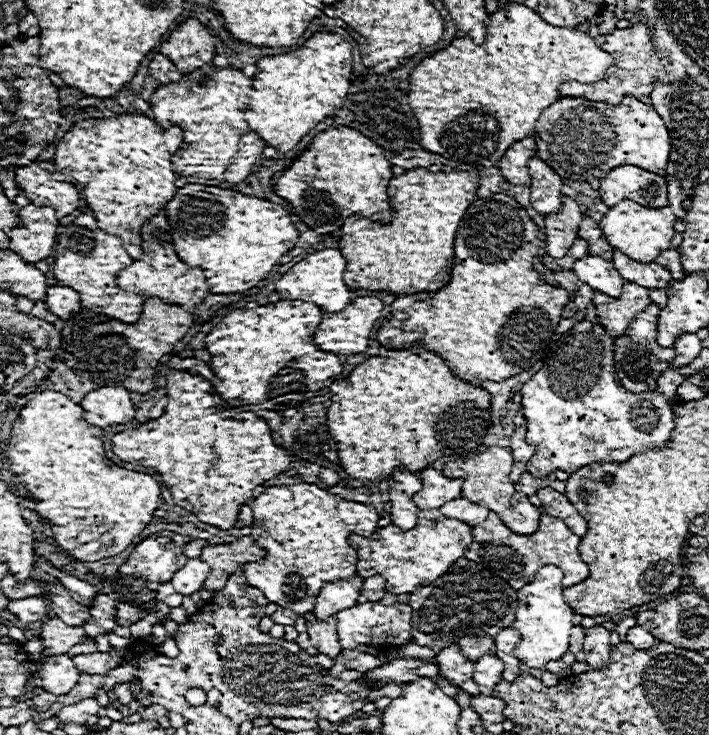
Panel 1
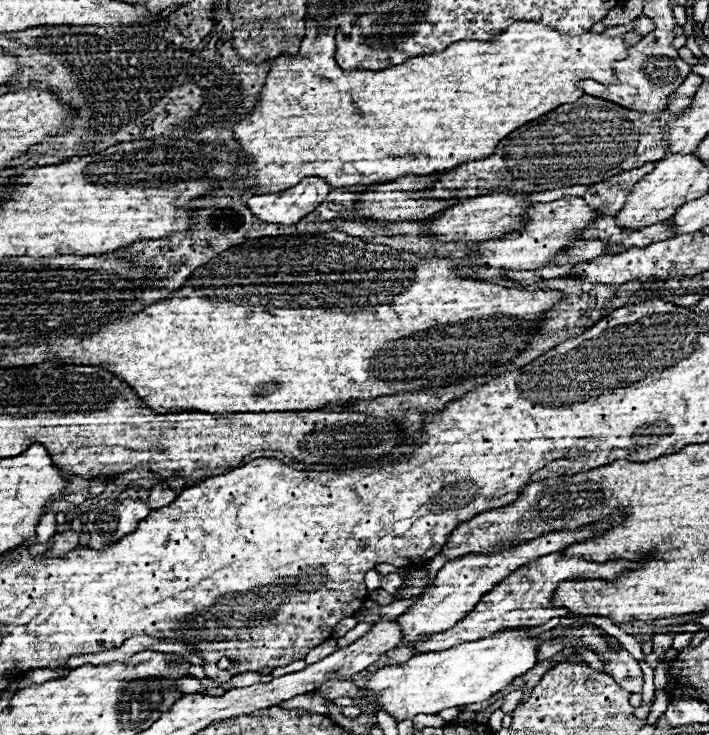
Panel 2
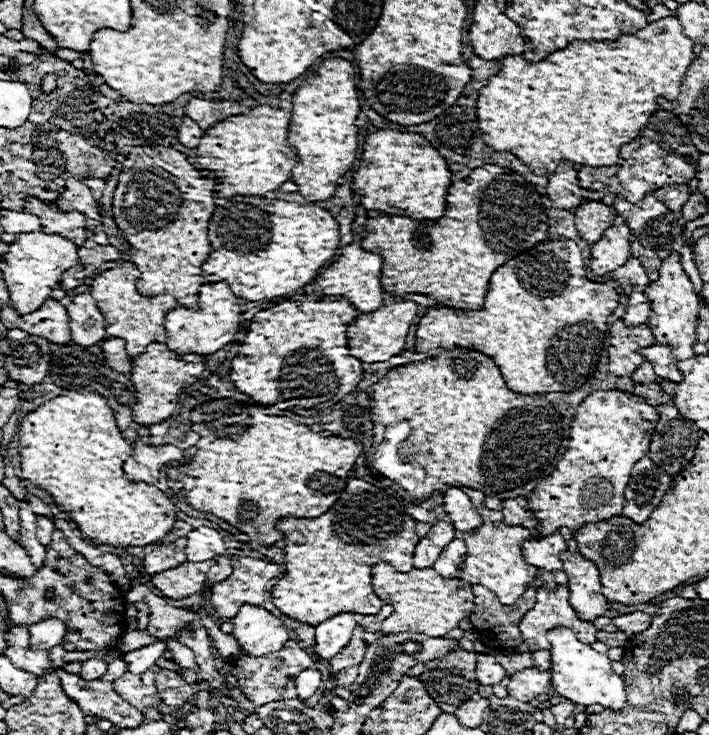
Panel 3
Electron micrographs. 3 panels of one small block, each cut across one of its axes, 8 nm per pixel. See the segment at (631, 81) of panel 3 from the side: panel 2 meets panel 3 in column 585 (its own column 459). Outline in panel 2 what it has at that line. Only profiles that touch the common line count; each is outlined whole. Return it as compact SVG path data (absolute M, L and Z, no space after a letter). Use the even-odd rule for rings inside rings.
M306 16L306 36L300 40L298 52L294 56L282 54L276 58L276 62L272 64L272 70L268 72L266 84L262 88L260 100L254 108L254 112L238 122L234 126L234 138L240 142L242 150L248 152L252 156L252 170L248 172L248 176L244 178L244 182L238 182L236 188L252 188L256 186L258 192L278 192L278 188L290 188L290 184L298 184L302 178L308 176L320 176L324 178L332 188L338 190L348 190L348 188L358 188L358 186L368 186L368 184L382 184L382 182L392 182L398 180L402 176L408 174L432 174L432 172L444 172L444 170L452 170L464 162L472 162L472 160L482 160L486 156L490 156L496 148L496 144L500 140L504 140L504 136L508 136L510 132L514 132L516 128L552 112L554 108L562 106L562 104L572 104L574 100L578 100L584 92L576 86L580 80L598 80L600 84L616 84L618 78L614 76L612 64L626 58L628 56L628 46L624 44L624 34L618 36L606 36L602 32L584 32L578 36L570 36L564 32L558 32L550 26L542 26L536 22L514 22L504 34L492 38L492 40L460 40L456 44L452 44L450 48L446 48L444 52L438 54L426 54L426 56L416 56L410 58L408 62L400 64L400 66L392 66L384 72L362 72L362 70L352 70L352 72L344 72L342 68L338 68L336 60L334 60L334 28L328 28L326 32L318 32L316 20L312 20L310 16Z

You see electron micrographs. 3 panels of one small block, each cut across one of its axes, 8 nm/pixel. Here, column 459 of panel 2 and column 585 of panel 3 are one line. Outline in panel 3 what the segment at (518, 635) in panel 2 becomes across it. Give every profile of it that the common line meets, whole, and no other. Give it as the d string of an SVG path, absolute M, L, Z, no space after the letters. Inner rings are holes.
M554 628L548 632L548 640L552 644L552 688L574 704L592 706L600 704L618 712L626 704L626 686L624 680L614 674L610 666L610 658L592 650L588 644L576 640L574 632L568 628Z

